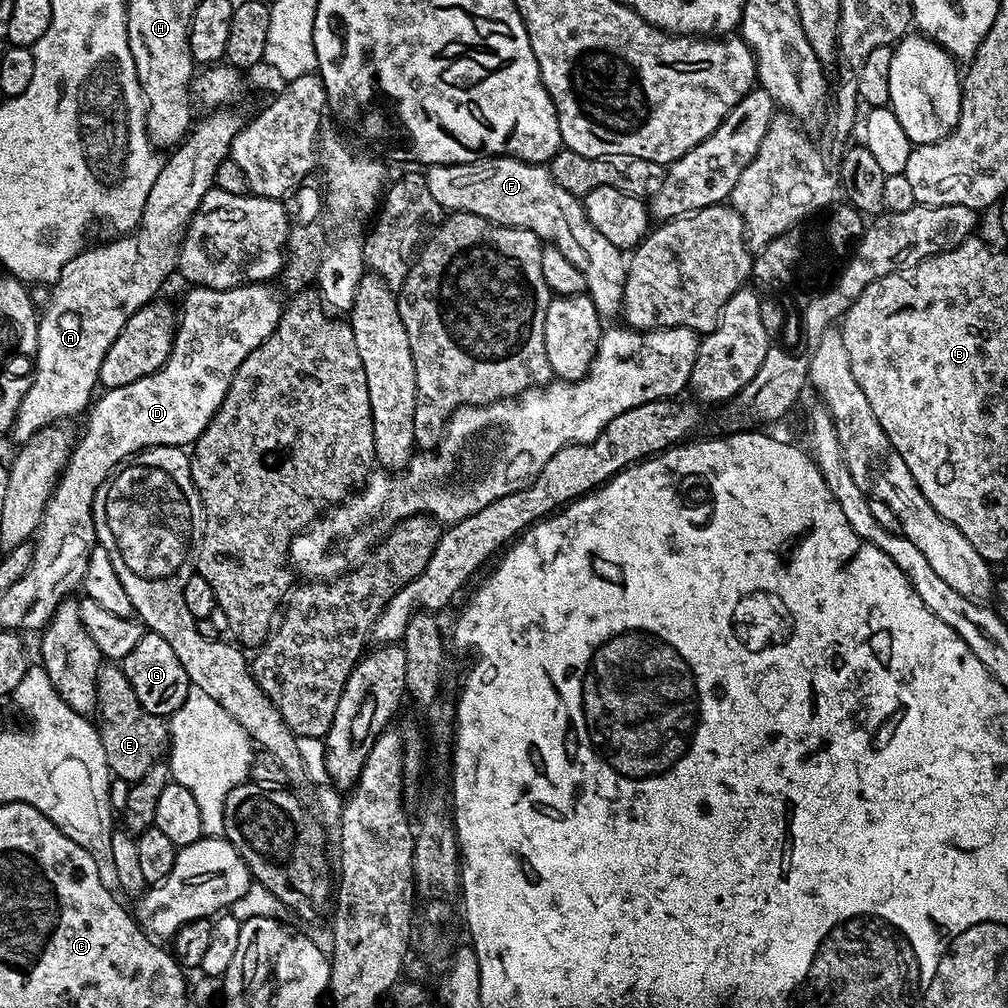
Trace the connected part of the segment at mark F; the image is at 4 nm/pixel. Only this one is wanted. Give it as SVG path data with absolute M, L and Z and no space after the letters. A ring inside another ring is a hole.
M485 156L483 160L466 162L465 164L429 164L423 173L430 194L440 204L441 209L453 212L469 212L486 218L491 224L501 224L511 228L530 230L542 242L562 250L578 270L582 270L584 291L593 302L600 318L604 322L612 320L624 311L624 291L626 290L626 274L628 260L625 249L614 246L603 234L598 234L594 226L590 226L590 218L586 218L581 197L570 194L570 190L562 190L558 182L554 182L551 171L539 164L528 164L515 156Z

